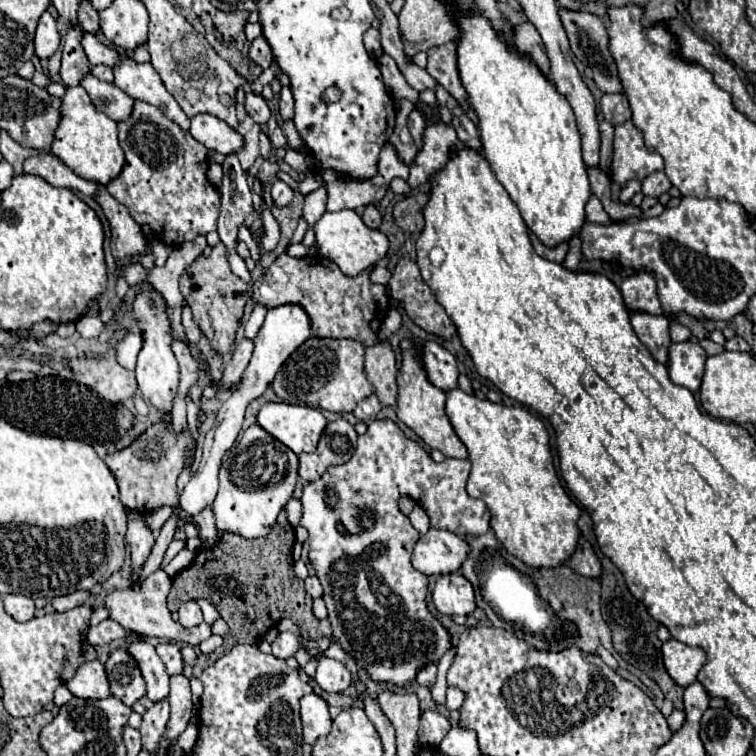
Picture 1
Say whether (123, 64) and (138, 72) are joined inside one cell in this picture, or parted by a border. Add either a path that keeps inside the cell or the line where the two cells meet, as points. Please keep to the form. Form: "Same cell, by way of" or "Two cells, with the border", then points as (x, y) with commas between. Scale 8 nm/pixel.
Same cell, by way of (130, 72)

